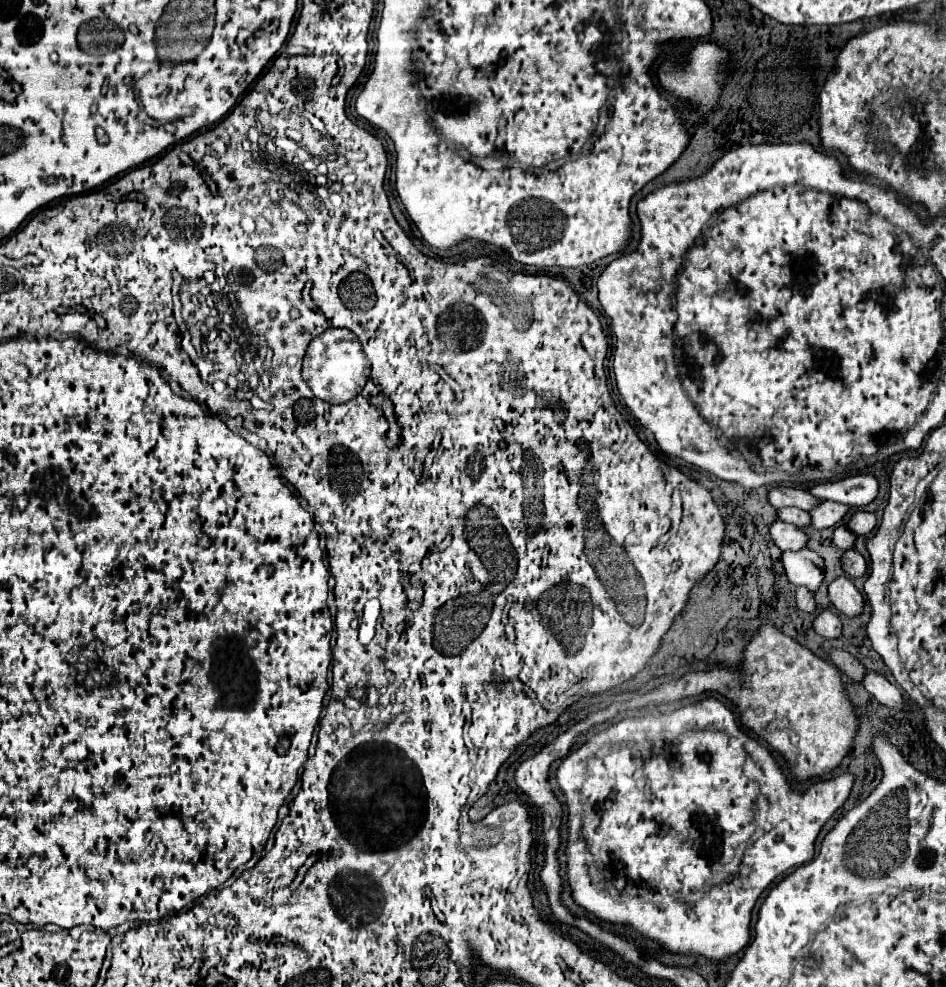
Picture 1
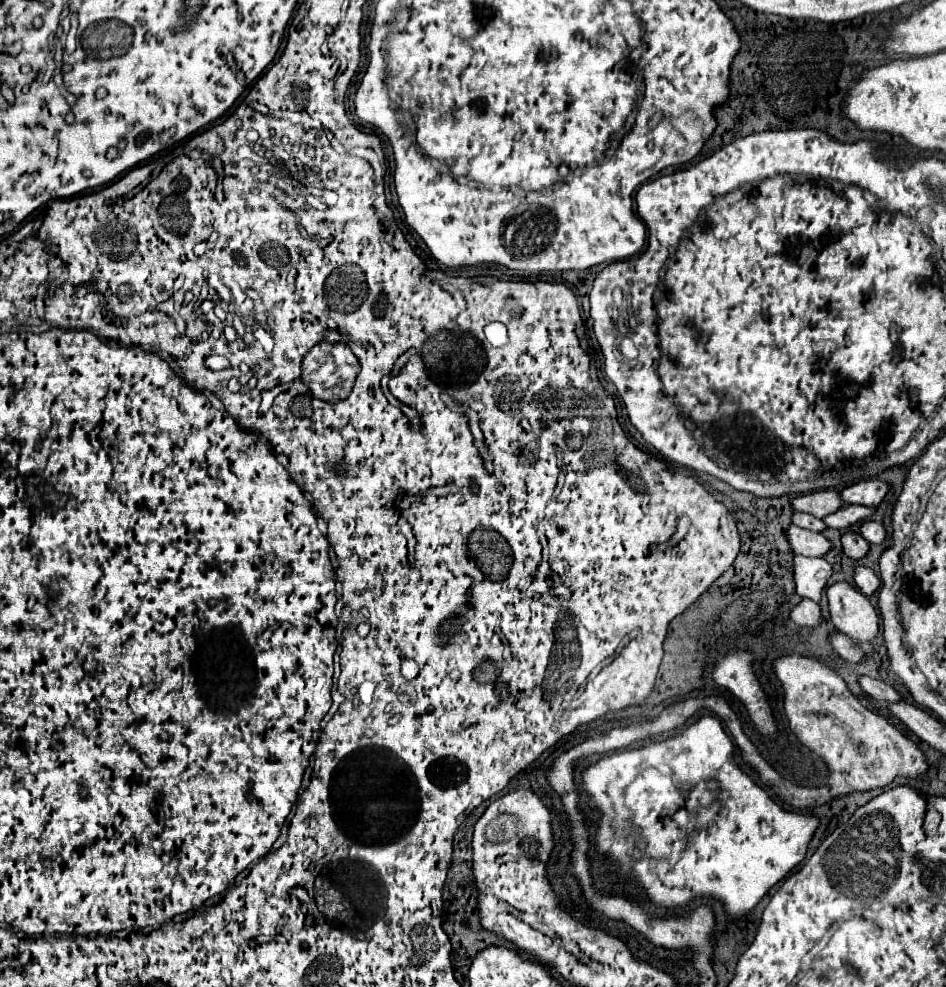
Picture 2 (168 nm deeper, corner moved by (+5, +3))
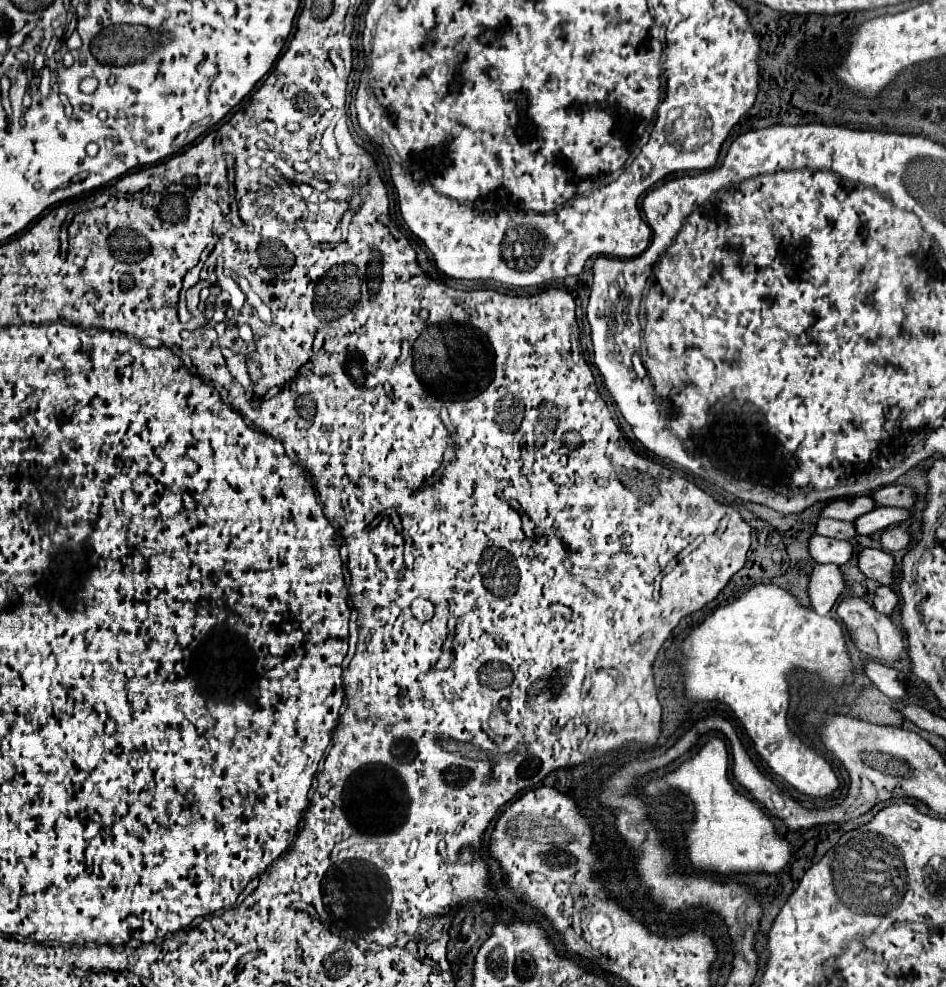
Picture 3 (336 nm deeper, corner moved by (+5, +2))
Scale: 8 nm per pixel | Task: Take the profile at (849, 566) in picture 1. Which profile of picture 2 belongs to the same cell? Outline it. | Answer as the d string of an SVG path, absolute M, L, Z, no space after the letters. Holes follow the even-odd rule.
M859 565L859 567L855 569L855 583L857 583L857 587L859 587L867 597L869 597L869 595L875 595L877 589L879 589L879 585L881 585L879 577L877 577L871 569L867 569L867 567L863 567L863 565Z

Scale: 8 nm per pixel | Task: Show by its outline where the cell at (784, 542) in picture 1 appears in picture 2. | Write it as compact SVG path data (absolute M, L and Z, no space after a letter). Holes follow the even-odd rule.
M795 525L789 527L789 543L797 555L809 555L809 557L825 557L833 547L825 535Z

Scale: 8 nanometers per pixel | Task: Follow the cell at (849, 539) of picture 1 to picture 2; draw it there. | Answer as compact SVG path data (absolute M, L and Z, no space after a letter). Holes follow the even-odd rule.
M853 531L845 533L845 535L841 537L841 543L843 543L845 555L851 557L851 559L855 559L855 561L863 559L863 557L867 555L867 551L869 551L869 543L867 543L861 535L857 535L857 533L853 533Z

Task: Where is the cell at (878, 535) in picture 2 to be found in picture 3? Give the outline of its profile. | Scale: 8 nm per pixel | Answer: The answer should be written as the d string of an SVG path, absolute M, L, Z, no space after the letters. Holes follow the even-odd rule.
M899 526L895 528L887 528L881 532L881 538L879 538L879 544L885 552L893 552L893 550L901 550L905 548L907 544L911 542L909 534L905 530L901 530Z

